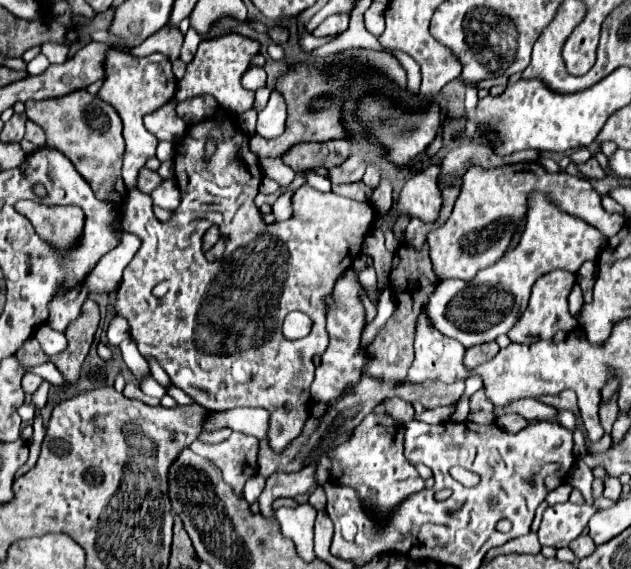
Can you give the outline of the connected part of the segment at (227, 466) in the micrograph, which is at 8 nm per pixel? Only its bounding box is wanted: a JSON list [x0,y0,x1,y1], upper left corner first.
[190,432,258,496]

